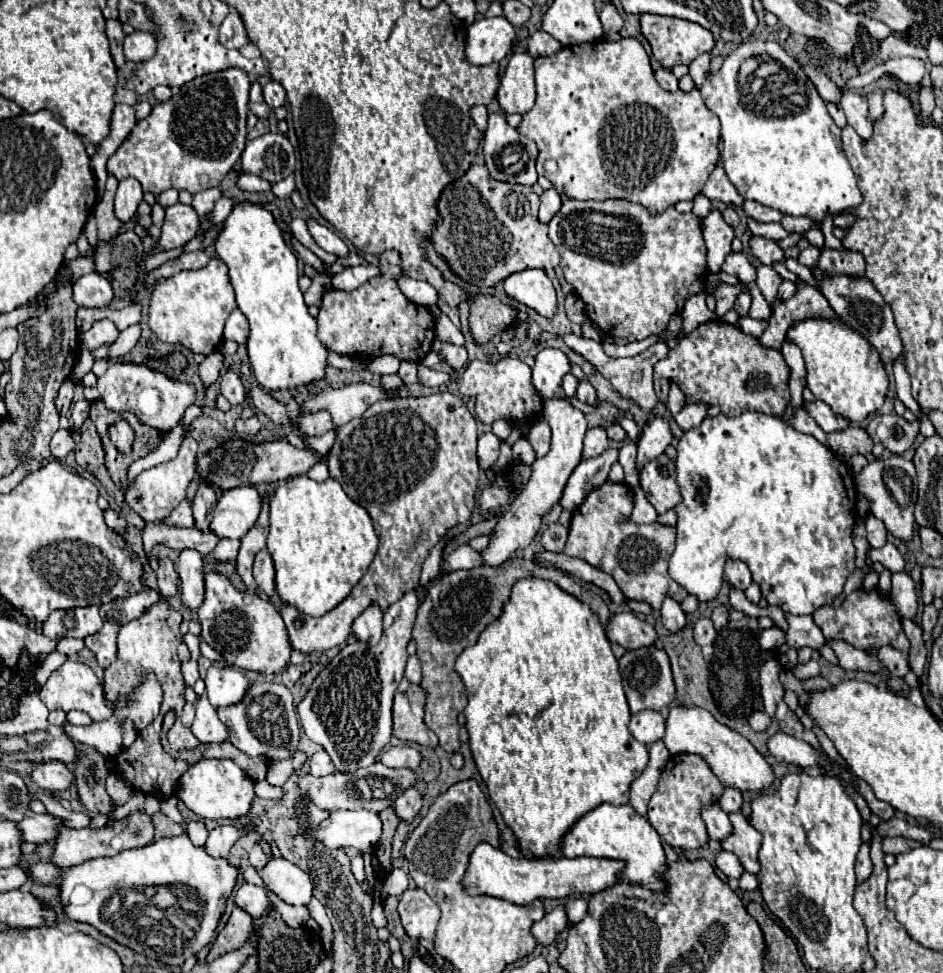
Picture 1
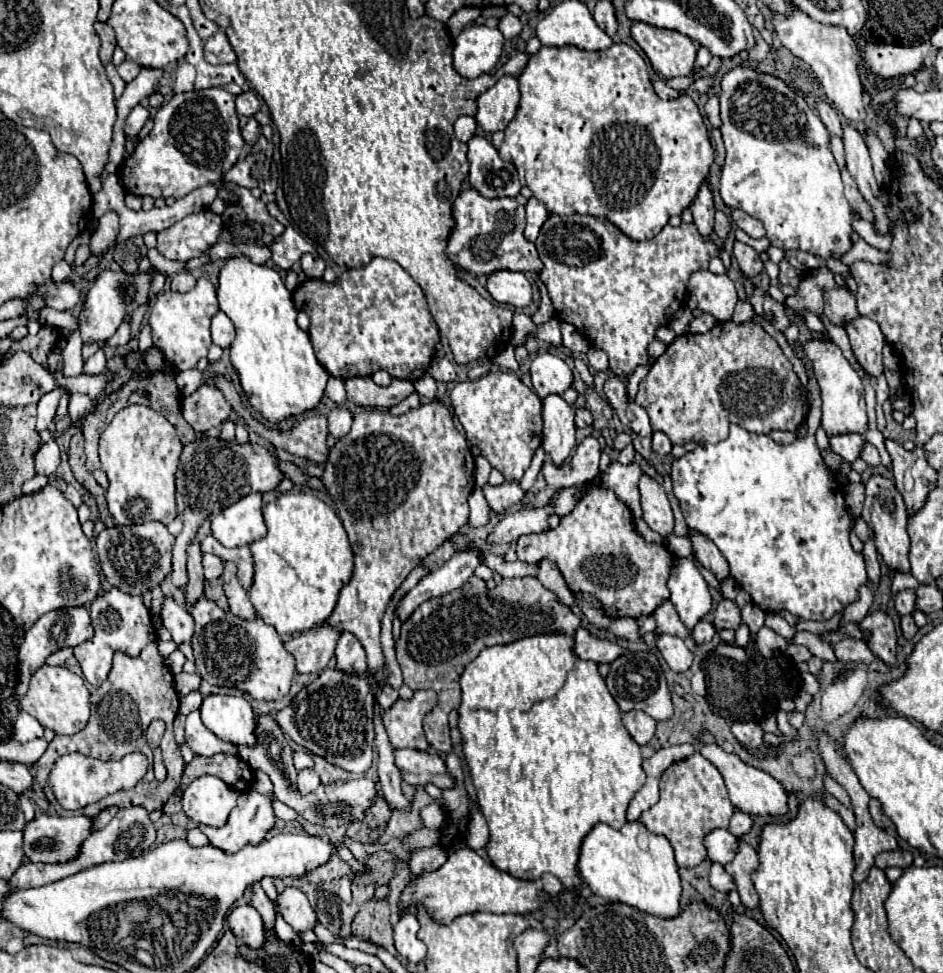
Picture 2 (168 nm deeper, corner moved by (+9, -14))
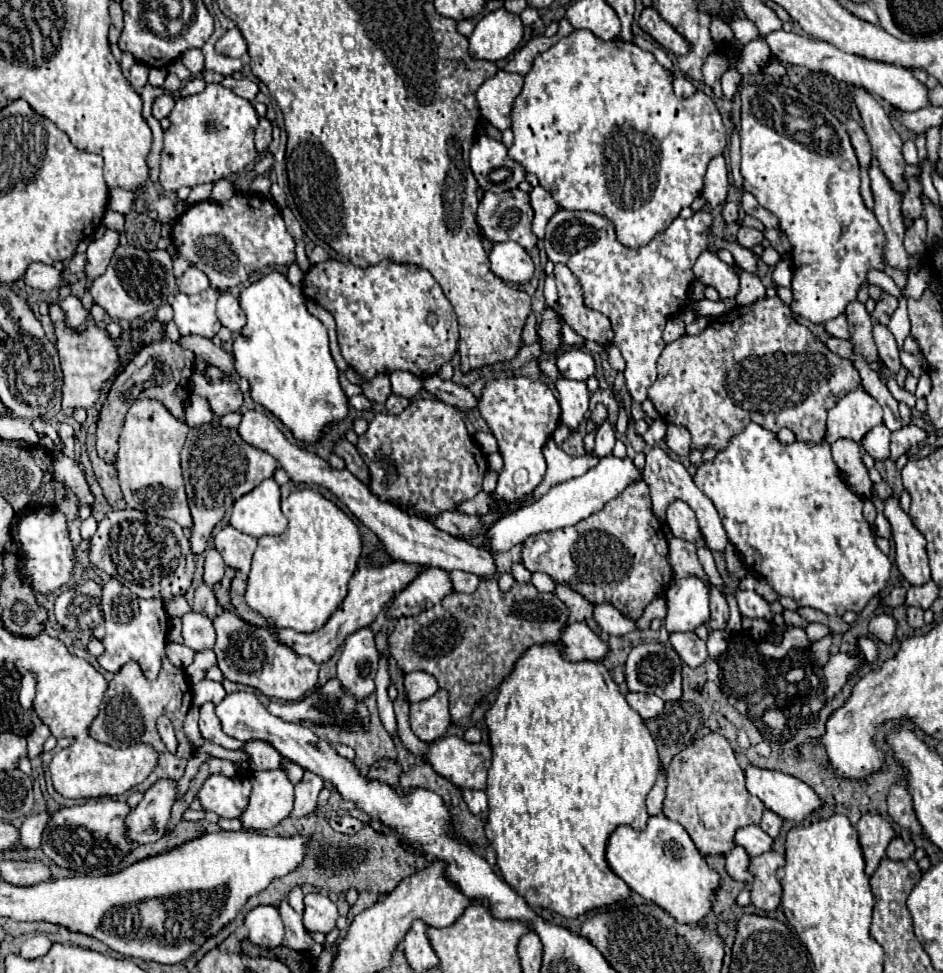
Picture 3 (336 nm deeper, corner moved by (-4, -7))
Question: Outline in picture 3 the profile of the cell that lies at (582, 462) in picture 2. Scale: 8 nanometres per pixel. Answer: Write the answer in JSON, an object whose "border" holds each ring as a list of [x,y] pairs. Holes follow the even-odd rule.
{"border":[[[606,420],[606,422],[602,422],[600,430],[596,432],[596,446],[594,446],[592,454],[594,454],[596,458],[610,456],[610,454],[612,454],[612,448],[614,448],[614,442],[616,442],[616,438],[614,438],[614,430],[612,430],[610,422]]]}

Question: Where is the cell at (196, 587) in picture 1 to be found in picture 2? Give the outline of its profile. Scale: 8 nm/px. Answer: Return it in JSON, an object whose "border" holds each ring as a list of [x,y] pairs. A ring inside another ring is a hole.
{"border":[[[201,437],[187,443],[181,451],[175,473],[177,513],[183,519],[183,531],[175,537],[173,545],[173,583],[177,587],[187,585],[187,547],[195,541],[197,531],[207,517],[217,515],[251,491],[273,491],[281,479],[283,473],[277,469],[277,457],[261,445],[239,445],[235,441],[223,441],[217,437]]]}

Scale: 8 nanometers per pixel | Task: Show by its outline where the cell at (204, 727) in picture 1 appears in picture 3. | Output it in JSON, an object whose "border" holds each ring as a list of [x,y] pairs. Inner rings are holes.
{"border":[[[204,704],[200,708],[200,732],[206,740],[222,746],[222,748],[228,748],[228,750],[240,750],[244,752],[244,742],[236,740],[236,738],[230,738],[228,734],[224,734],[222,726],[220,726],[220,720],[218,716],[214,714],[214,704]]]}

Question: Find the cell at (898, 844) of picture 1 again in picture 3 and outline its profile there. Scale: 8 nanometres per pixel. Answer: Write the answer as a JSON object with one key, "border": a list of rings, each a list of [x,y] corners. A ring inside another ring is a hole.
{"border":[[[896,836],[892,840],[892,844],[888,846],[888,850],[886,850],[886,856],[890,860],[910,860],[914,850],[916,850],[914,842],[904,842],[900,836]]]}

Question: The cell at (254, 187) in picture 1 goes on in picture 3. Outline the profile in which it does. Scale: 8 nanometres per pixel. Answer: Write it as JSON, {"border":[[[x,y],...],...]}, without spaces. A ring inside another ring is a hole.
{"border":[[[224,178],[224,180],[218,180],[212,188],[212,194],[210,194],[210,200],[212,202],[228,202],[230,198],[234,196],[233,183]]]}

